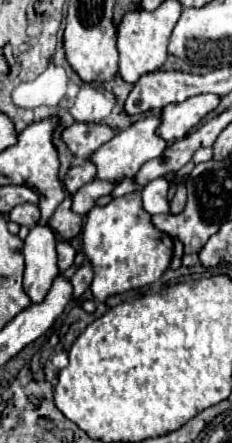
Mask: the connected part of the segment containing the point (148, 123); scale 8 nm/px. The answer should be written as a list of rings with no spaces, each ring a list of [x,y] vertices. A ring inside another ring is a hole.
[[[158,113],[146,115],[146,117],[138,119],[136,123],[132,123],[128,129],[118,131],[108,143],[104,143],[98,151],[94,151],[90,161],[96,165],[96,179],[108,181],[108,183],[120,183],[124,179],[134,179],[138,169],[146,161],[160,157],[168,143],[162,137],[156,135],[158,125],[160,125],[160,115]]]

